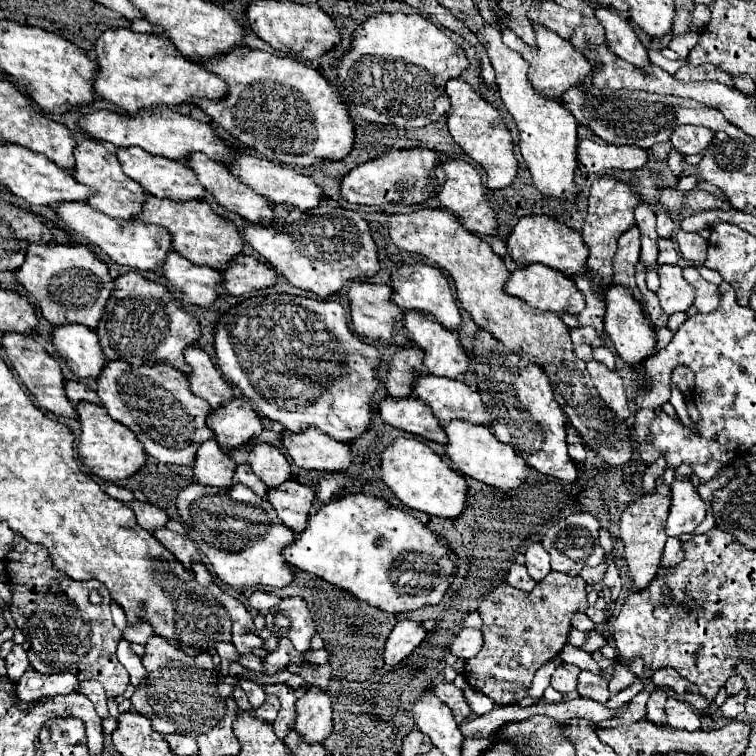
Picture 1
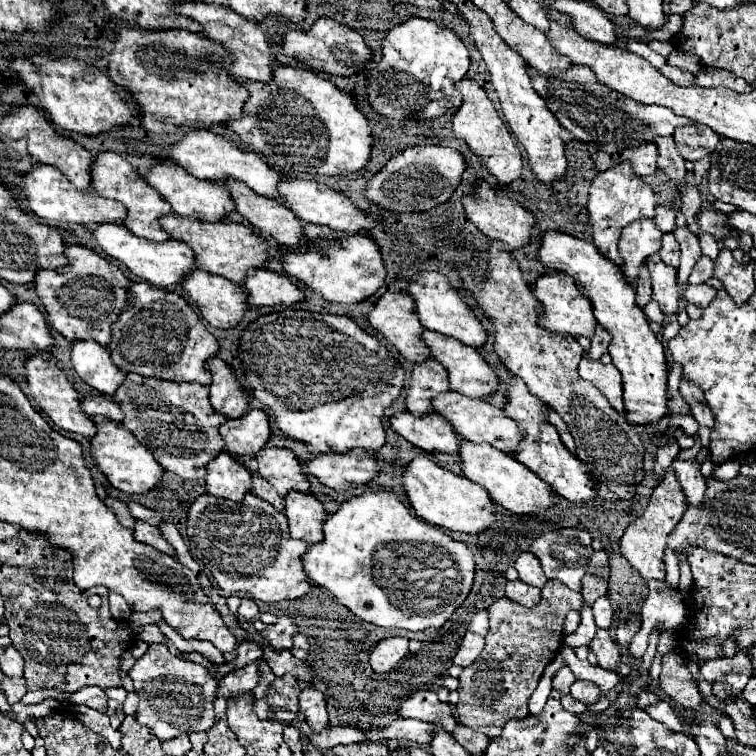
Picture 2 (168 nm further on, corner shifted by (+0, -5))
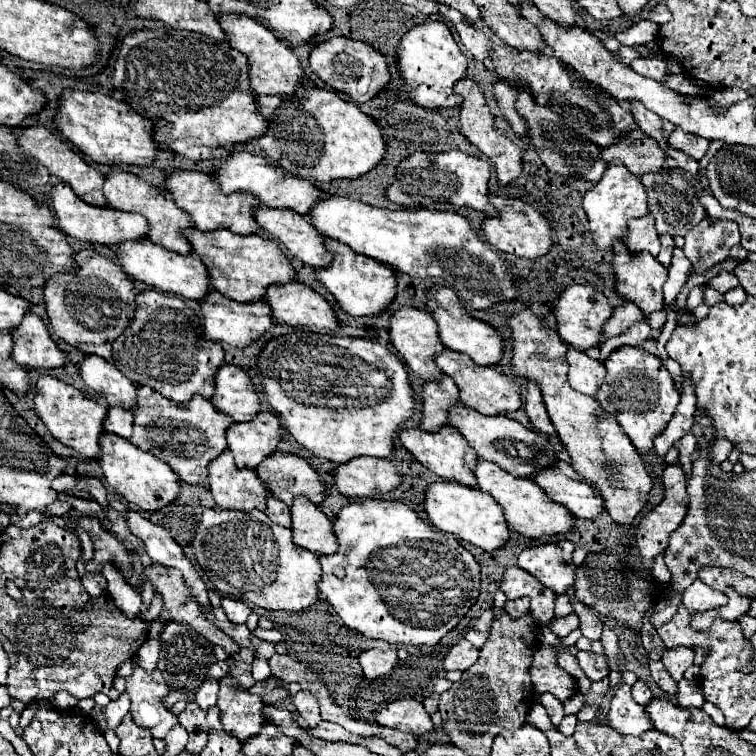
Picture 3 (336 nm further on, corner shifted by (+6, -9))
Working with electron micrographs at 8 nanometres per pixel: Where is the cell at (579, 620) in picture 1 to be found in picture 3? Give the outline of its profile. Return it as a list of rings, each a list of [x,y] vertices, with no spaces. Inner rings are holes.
[[[569,613],[569,615],[565,615],[565,617],[561,617],[561,619],[555,619],[555,621],[551,623],[553,633],[559,635],[561,639],[567,637],[567,635],[569,635],[573,629],[577,629],[577,627],[579,627],[579,619],[577,619],[575,613]]]

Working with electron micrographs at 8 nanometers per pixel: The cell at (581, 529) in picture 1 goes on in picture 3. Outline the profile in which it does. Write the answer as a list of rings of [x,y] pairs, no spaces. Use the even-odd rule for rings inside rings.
[[[559,541],[547,545],[535,545],[521,551],[517,567],[531,573],[553,593],[565,593],[575,579],[575,565],[571,561],[573,543]]]

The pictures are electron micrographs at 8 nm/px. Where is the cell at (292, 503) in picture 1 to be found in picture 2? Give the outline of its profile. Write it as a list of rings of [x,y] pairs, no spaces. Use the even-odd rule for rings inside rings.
[[[289,491],[283,513],[289,521],[289,533],[293,539],[301,539],[309,545],[321,541],[321,527],[327,515],[323,503],[315,495]]]

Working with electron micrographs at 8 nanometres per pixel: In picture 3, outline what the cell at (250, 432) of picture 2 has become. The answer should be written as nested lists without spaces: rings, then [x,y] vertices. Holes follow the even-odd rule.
[[[257,413],[249,423],[233,423],[227,429],[227,443],[237,467],[255,469],[267,455],[277,451],[281,423],[273,413]]]

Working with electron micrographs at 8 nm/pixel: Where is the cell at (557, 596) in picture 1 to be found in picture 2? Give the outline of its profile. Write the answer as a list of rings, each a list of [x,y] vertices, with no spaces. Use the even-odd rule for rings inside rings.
[[[549,579],[545,583],[545,587],[541,589],[541,601],[527,609],[521,607],[519,603],[513,603],[511,599],[503,597],[497,599],[489,609],[489,633],[485,637],[485,647],[481,651],[481,655],[477,657],[477,661],[473,661],[473,665],[465,667],[459,681],[459,703],[455,705],[455,715],[457,721],[463,725],[469,725],[485,735],[489,735],[491,739],[497,737],[503,729],[503,725],[509,719],[519,719],[519,717],[527,717],[529,709],[527,709],[527,701],[531,697],[531,693],[535,691],[539,677],[543,675],[545,667],[553,661],[553,657],[557,655],[557,651],[561,649],[561,637],[563,637],[563,623],[565,623],[565,615],[575,609],[581,611],[583,607],[583,597],[577,591],[571,591],[565,584],[557,581],[557,579]]]

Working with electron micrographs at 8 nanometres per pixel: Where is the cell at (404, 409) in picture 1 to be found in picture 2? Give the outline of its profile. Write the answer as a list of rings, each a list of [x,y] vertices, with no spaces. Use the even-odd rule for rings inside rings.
[[[405,411],[393,415],[389,419],[389,427],[415,447],[421,447],[427,453],[435,455],[437,461],[441,463],[457,461],[457,449],[461,445],[459,435],[439,413],[427,413],[423,417],[415,417],[413,413]]]

